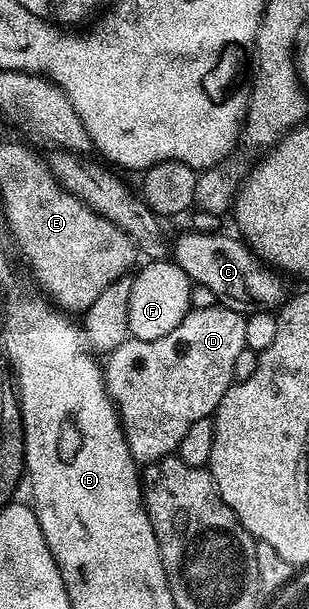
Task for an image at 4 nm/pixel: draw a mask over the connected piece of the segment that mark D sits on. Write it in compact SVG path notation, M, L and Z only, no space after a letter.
M221 306L196 308L182 319L172 334L164 334L164 338L155 340L128 339L105 357L106 393L118 411L128 450L139 465L155 464L165 456L175 455L184 433L196 422L213 417L220 406L220 398L224 398L231 384L235 383L236 357L247 347L244 342L245 321L243 313Z

